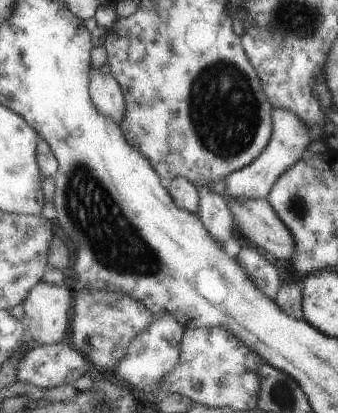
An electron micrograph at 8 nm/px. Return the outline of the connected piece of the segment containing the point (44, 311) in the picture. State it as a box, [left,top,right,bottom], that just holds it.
[22,281,73,344]

